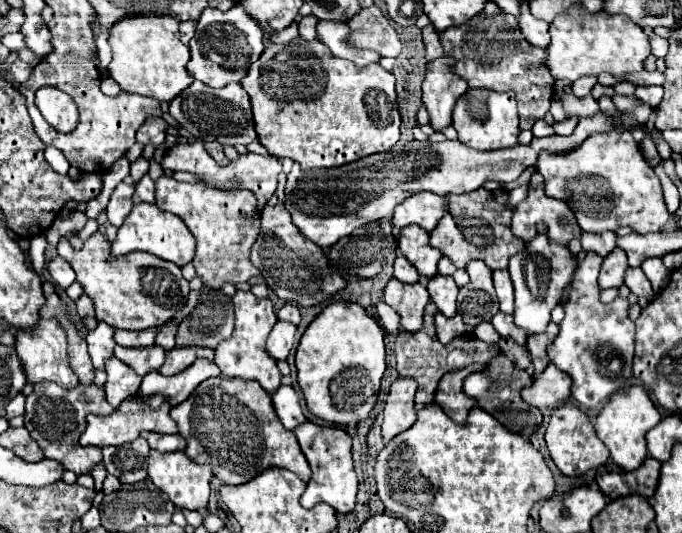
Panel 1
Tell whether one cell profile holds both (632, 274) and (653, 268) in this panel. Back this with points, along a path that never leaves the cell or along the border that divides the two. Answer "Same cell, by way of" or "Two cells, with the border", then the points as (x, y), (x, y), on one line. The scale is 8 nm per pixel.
Two cells, with the border (640, 267), (644, 271), (646, 278), (648, 278), (648, 280), (650, 281), (650, 284), (652, 285), (652, 290), (657, 295)

